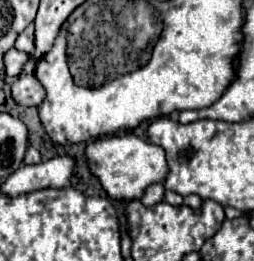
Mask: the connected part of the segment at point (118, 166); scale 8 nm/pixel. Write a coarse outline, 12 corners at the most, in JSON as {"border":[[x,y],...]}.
{"border":[[135,134],[87,146],[113,200],[141,200],[165,182],[165,150]]}

